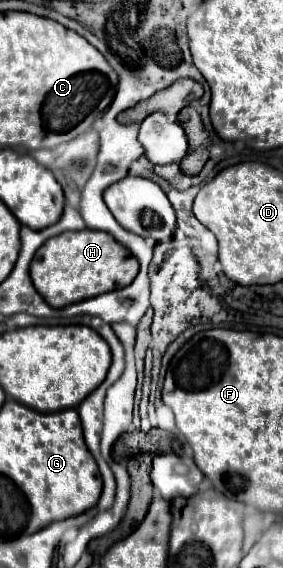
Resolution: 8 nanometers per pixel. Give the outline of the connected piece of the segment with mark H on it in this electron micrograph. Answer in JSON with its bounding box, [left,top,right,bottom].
[30,228,138,308]

